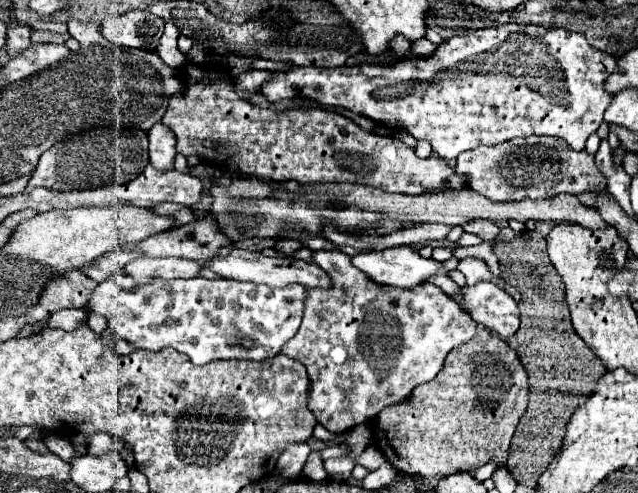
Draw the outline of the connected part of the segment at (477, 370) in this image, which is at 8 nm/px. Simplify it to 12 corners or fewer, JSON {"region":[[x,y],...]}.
{"region":[[480,327],[378,415],[408,475],[504,465],[526,411],[516,351]]}

